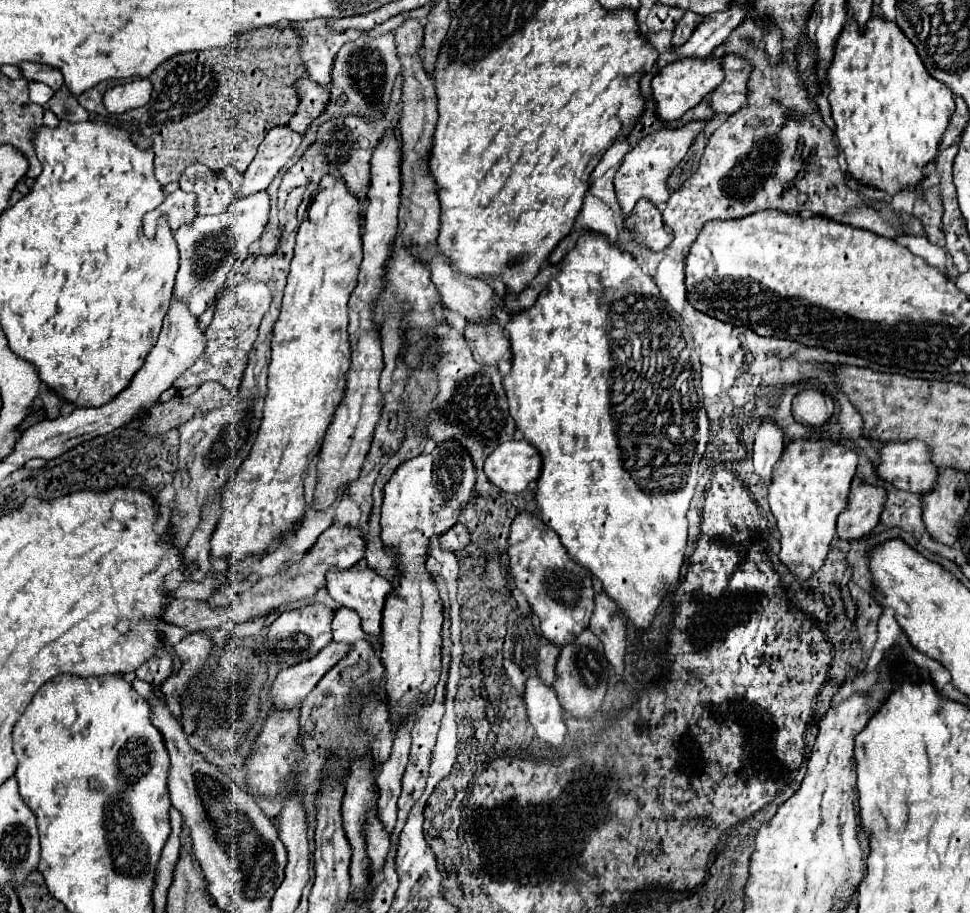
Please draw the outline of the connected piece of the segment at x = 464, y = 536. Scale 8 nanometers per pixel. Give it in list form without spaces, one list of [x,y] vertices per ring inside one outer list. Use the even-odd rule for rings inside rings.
[[[457,523],[451,531],[445,533],[445,537],[441,537],[441,549],[455,553],[459,549],[465,549],[469,545],[469,541],[471,541],[469,531],[461,523]]]

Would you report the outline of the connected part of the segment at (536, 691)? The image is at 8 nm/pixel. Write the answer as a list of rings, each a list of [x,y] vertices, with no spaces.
[[[531,677],[525,683],[523,701],[527,715],[539,739],[543,739],[553,749],[565,741],[567,727],[563,723],[563,709],[551,687],[541,683],[539,677]]]

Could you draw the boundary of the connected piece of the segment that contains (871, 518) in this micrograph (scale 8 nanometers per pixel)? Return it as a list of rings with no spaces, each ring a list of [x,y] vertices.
[[[857,485],[849,491],[847,507],[837,519],[837,537],[857,541],[873,533],[885,503],[885,491],[875,485]]]

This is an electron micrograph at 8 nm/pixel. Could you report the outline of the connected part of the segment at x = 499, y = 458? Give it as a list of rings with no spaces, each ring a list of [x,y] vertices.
[[[505,441],[501,443],[485,461],[485,473],[493,485],[503,489],[505,493],[519,493],[529,487],[531,481],[537,481],[541,473],[541,455],[539,451],[523,441]]]

